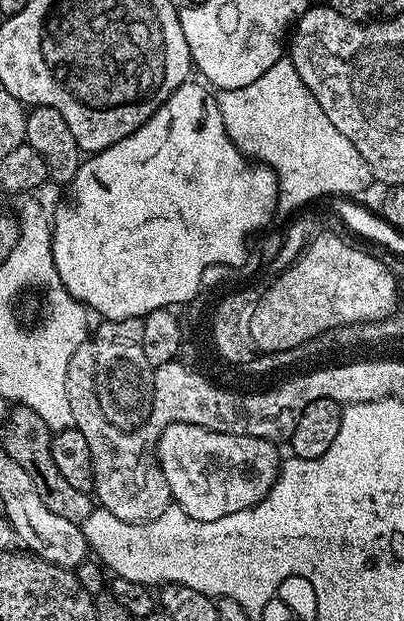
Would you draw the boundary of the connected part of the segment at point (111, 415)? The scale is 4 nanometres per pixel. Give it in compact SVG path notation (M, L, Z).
M142 318L99 323L91 342L96 357L96 391L102 416L120 430L133 431L146 417L146 371L149 369L142 352Z

